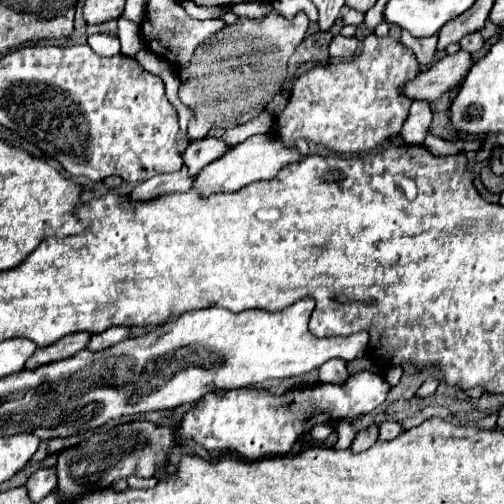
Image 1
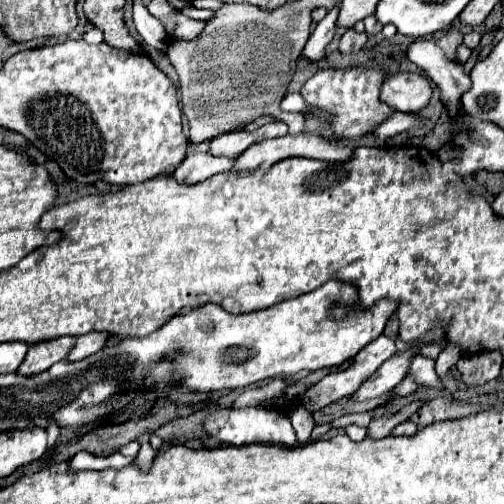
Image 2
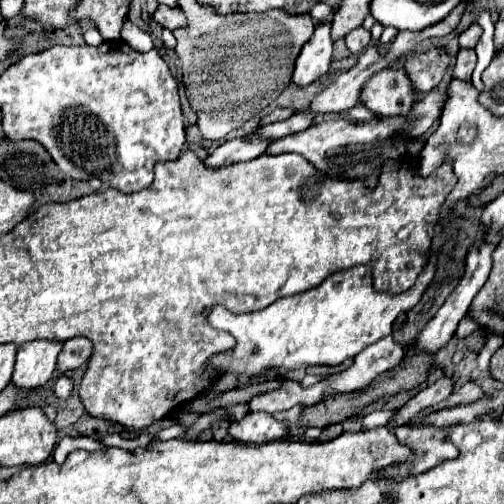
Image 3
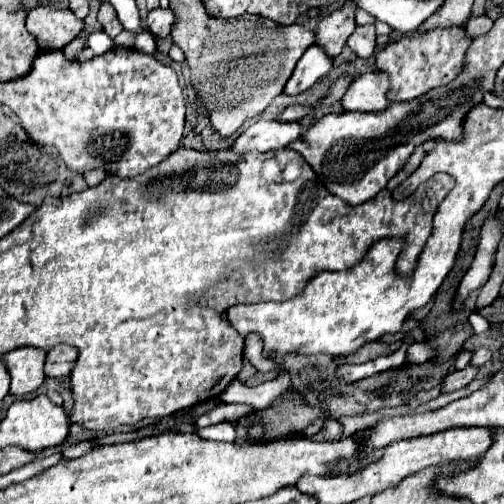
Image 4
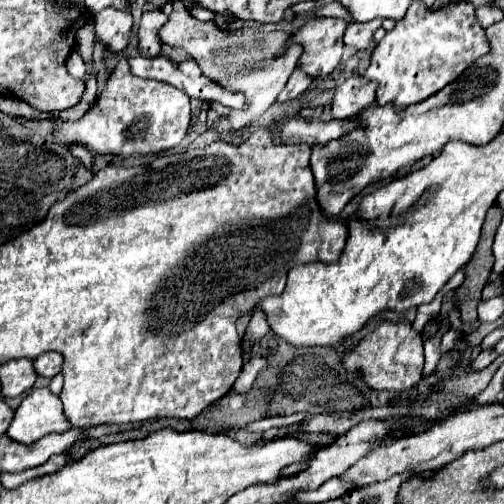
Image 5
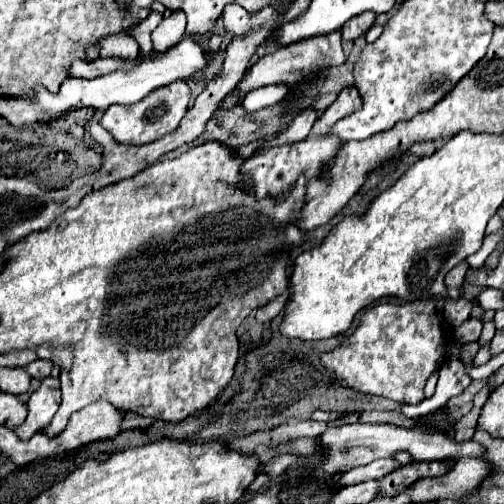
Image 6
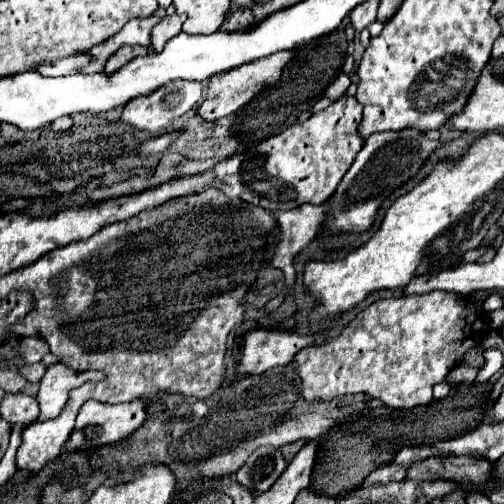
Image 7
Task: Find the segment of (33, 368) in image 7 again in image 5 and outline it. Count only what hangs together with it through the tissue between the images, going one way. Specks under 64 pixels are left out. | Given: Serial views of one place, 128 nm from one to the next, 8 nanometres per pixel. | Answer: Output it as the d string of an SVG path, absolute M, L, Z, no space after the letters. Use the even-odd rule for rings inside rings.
M48 352L48 354L40 354L40 358L34 360L34 370L40 376L56 376L58 372L62 372L62 356L58 352Z

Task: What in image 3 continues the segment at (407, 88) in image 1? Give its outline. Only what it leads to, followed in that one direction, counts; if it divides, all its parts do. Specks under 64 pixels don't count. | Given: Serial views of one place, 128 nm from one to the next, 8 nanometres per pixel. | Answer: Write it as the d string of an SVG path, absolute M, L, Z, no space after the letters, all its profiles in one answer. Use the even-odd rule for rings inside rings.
M384 68L368 78L360 90L360 104L378 116L406 114L414 102L412 84L404 70Z

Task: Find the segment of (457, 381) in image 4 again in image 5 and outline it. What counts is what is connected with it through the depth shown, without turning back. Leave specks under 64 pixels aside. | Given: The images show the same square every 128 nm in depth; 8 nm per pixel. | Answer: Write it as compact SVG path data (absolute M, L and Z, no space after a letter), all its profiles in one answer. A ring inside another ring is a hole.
M494 348L482 350L482 352L478 354L478 358L472 362L472 368L474 368L474 370L482 370L482 368L486 368L490 362L494 362L496 358L498 358L498 354L494 352Z

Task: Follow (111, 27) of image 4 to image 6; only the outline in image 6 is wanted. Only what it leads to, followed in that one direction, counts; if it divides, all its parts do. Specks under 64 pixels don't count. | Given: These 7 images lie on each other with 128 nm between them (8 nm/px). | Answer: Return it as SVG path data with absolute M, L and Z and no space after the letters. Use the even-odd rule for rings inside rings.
M118 32L114 36L108 36L100 44L100 56L102 58L122 58L122 60L136 60L140 54L140 46L132 36L126 32Z

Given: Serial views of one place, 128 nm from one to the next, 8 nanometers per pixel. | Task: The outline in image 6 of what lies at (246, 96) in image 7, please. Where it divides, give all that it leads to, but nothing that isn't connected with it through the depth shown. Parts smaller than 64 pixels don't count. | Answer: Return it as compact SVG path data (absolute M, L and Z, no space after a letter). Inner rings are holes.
M340 30L336 32L330 32L328 36L314 36L314 38L308 38L308 40L300 40L296 44L288 44L288 46L282 46L278 48L276 52L260 58L256 64L252 64L252 68L246 72L246 76L242 78L242 82L238 84L238 88L234 88L230 94L226 94L226 98L220 102L218 108L222 110L232 110L234 106L240 106L244 96L256 88L262 88L262 86L268 86L268 84L296 84L300 82L302 78L322 70L322 68L328 68L328 66L340 66L344 64L346 57L342 52L342 34Z

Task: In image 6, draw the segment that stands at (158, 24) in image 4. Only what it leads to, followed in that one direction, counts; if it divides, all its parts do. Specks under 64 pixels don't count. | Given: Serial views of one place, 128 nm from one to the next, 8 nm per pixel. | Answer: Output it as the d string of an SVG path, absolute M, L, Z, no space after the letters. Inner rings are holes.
M152 12L142 24L134 26L128 34L132 34L136 38L136 42L140 42L140 48L142 48L142 56L150 56L152 54L152 40L150 40L150 34L152 30L162 22L162 14L158 12Z

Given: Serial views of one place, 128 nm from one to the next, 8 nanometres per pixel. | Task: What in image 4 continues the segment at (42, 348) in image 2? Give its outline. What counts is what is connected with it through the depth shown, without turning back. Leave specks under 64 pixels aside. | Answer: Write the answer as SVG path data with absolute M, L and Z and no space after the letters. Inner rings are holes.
M16 348L2 356L2 362L8 368L8 374L12 378L10 382L10 394L24 396L44 382L44 360L46 350L42 348Z

